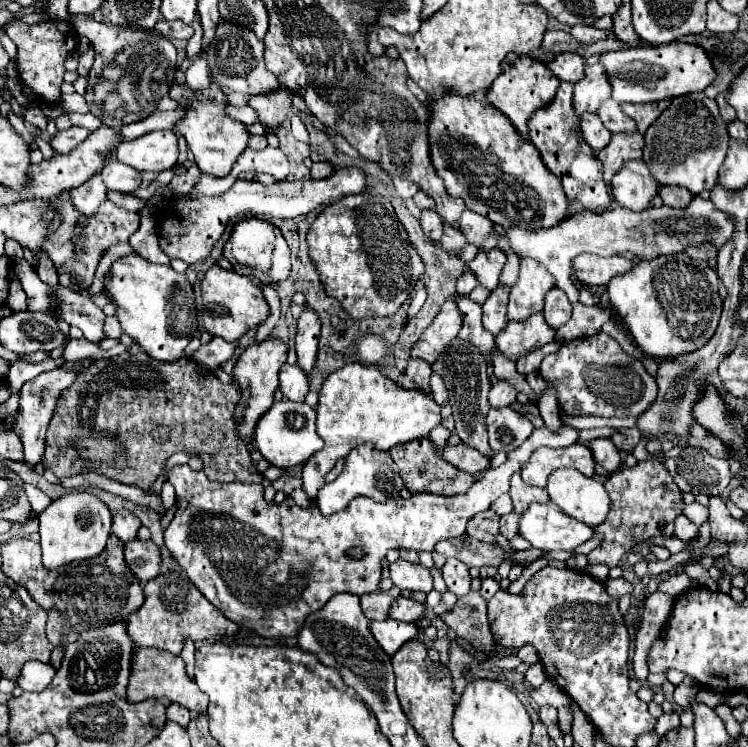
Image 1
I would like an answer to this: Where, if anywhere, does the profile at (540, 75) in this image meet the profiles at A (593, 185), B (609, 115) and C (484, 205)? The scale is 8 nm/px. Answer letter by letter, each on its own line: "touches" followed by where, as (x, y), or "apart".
A: touches (540, 109)
B: apart
C: touches (506, 117)

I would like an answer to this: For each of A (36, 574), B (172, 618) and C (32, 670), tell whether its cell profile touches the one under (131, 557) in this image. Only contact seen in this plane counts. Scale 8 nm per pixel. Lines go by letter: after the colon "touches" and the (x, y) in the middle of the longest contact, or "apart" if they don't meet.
A: touches (129, 567)
B: touches (152, 578)
C: apart

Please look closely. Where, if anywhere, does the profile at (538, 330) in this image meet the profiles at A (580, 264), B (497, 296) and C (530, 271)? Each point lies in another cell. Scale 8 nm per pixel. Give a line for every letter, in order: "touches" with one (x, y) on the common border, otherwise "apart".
A: apart
B: touches (501, 329)
C: touches (524, 318)

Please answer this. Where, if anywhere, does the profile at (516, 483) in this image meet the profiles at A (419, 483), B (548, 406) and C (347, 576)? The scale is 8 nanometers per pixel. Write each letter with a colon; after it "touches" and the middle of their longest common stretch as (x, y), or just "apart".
A: apart
B: apart
C: touches (510, 478)

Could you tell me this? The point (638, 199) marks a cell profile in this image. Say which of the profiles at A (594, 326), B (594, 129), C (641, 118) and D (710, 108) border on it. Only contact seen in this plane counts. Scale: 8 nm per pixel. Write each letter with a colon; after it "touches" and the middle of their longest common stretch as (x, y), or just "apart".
A: touches (633, 209)
B: apart
C: apart
D: touches (650, 172)

